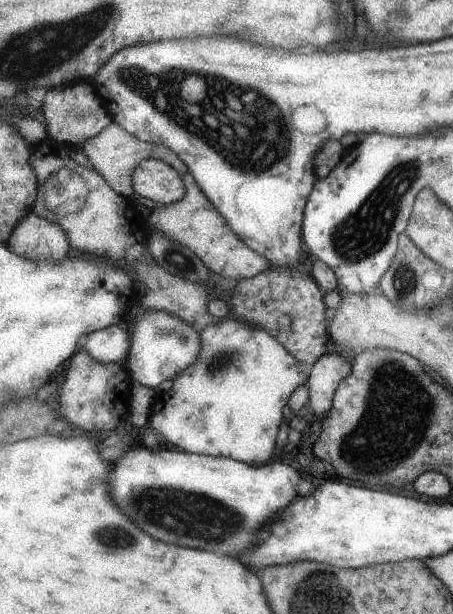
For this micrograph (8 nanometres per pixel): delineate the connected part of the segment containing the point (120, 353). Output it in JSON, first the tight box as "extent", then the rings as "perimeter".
{"extent":[83,325,130,364],"perimeter":[[[123,325],[108,326],[84,337],[83,350],[102,364],[125,364],[130,347],[129,336]]]}

